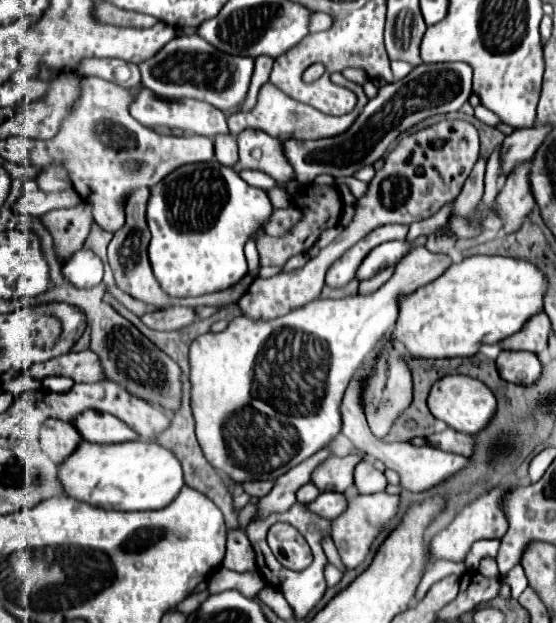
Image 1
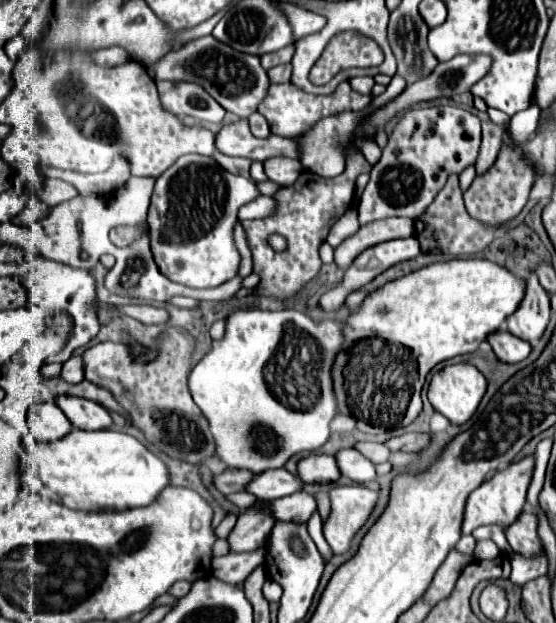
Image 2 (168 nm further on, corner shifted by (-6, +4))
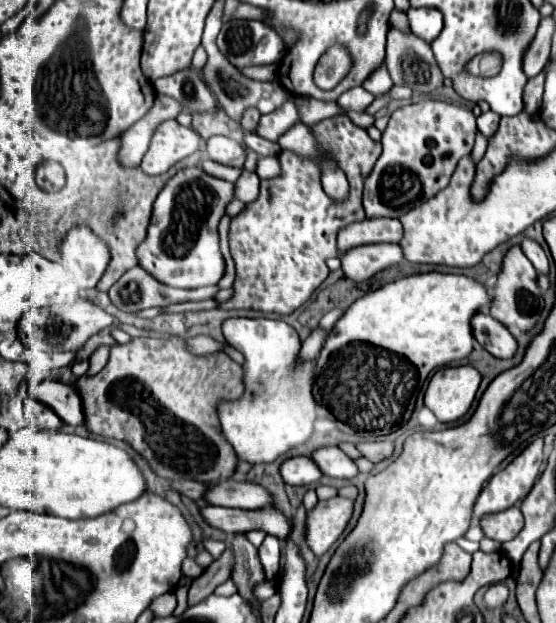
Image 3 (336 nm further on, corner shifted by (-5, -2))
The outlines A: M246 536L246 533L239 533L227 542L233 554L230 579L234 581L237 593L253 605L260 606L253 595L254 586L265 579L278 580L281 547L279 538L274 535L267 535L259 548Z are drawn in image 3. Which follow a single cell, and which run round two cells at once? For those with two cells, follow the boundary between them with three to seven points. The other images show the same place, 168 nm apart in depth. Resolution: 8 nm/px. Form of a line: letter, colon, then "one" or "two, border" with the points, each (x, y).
A: two, border (258, 548), (259, 563), (265, 578)

